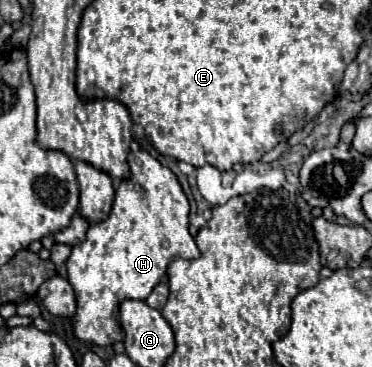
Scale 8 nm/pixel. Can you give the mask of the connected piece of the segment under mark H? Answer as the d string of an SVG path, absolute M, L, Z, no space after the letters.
M133 149L129 153L131 179L121 181L115 191L115 201L109 217L99 225L91 225L87 239L81 245L75 245L67 259L69 283L75 289L77 311L71 317L73 335L97 347L107 347L117 341L123 341L123 331L119 325L119 305L125 299L147 299L149 293L165 277L165 269L175 259L197 259L199 249L189 235L189 201L175 177L175 173L163 167L143 149Z

